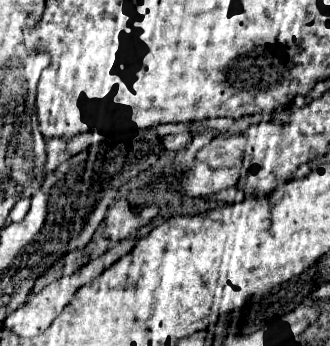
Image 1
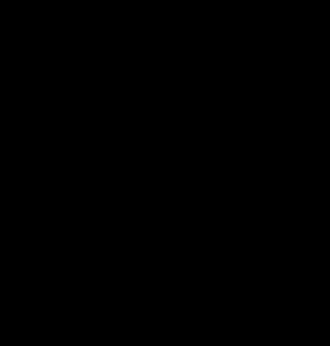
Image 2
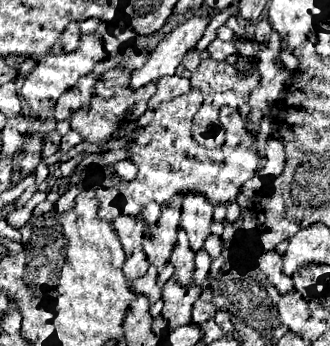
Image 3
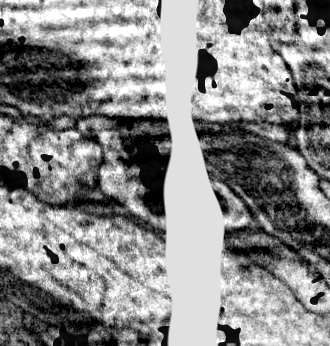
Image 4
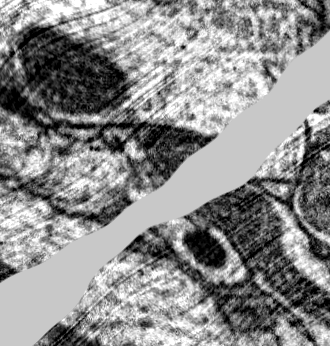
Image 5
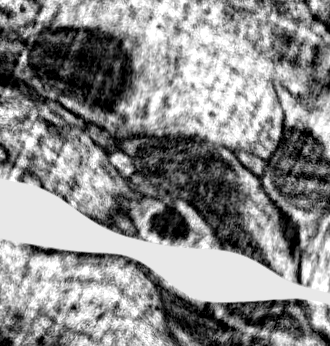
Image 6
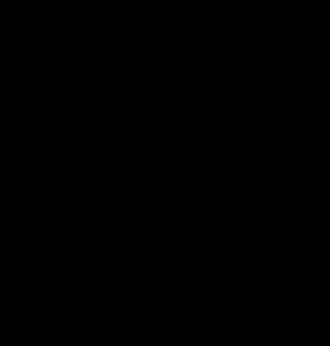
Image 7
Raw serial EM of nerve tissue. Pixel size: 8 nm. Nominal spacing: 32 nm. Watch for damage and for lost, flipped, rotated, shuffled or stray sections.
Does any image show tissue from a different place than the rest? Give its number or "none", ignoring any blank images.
3

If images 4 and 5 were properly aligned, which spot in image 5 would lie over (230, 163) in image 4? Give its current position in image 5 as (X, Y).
(236, 215)

